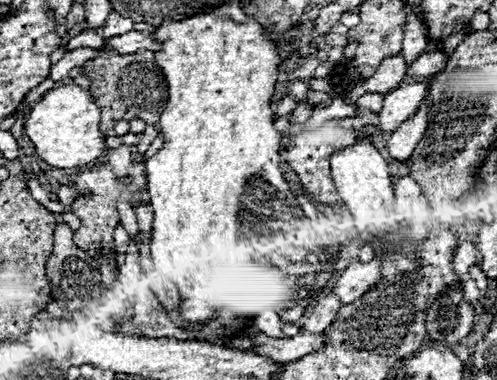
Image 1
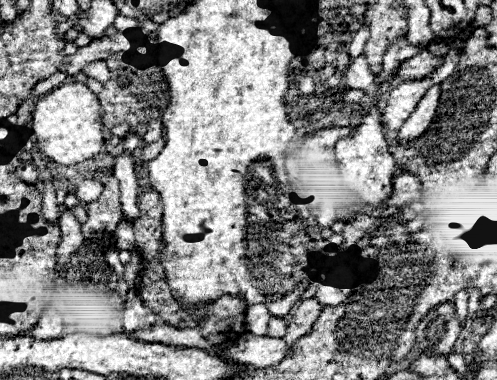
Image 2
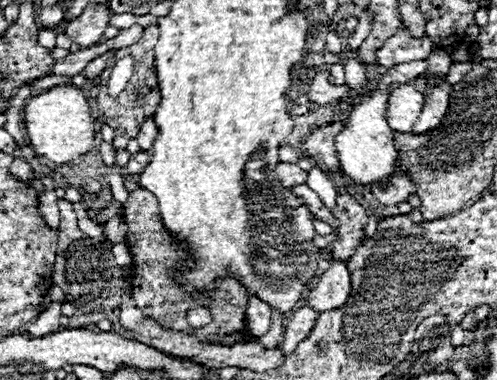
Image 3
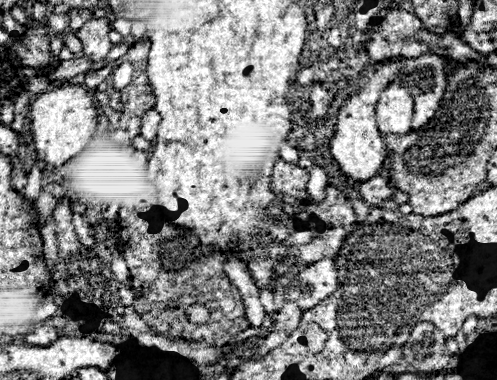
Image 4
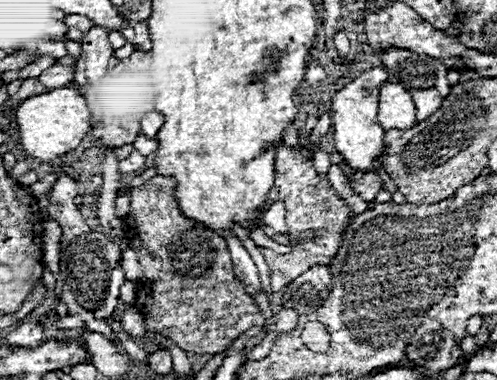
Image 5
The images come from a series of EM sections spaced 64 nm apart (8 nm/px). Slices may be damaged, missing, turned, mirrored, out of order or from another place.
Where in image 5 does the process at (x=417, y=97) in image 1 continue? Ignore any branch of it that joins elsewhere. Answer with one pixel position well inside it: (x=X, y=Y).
(x=396, y=108)

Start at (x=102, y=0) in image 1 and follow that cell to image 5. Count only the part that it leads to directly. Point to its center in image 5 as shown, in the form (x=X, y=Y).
(x=96, y=52)

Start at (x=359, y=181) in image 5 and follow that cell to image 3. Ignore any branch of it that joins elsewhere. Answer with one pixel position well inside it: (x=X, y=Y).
(x=400, y=188)

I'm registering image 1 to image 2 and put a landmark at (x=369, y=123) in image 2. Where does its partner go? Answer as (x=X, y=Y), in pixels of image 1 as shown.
(x=361, y=126)

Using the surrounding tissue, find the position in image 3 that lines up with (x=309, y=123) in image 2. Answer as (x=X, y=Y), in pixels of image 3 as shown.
(x=307, y=119)

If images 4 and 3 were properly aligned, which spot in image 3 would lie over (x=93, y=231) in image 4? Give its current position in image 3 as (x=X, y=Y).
(x=95, y=220)

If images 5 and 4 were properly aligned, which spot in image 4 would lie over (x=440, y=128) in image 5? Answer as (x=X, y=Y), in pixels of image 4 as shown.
(x=440, y=131)

